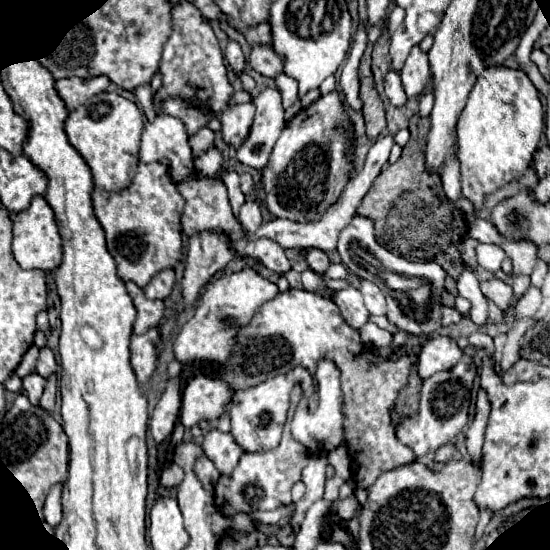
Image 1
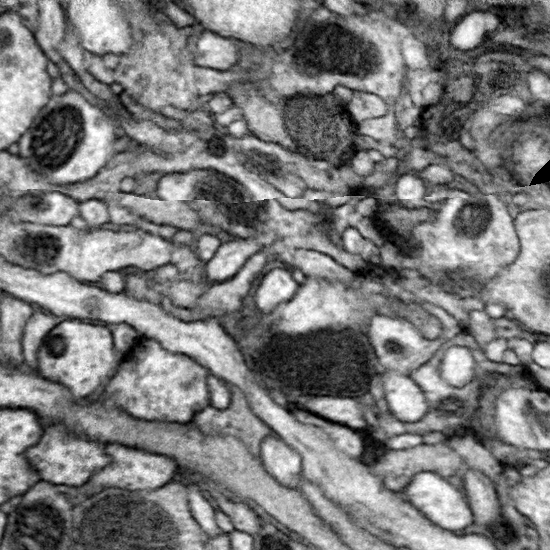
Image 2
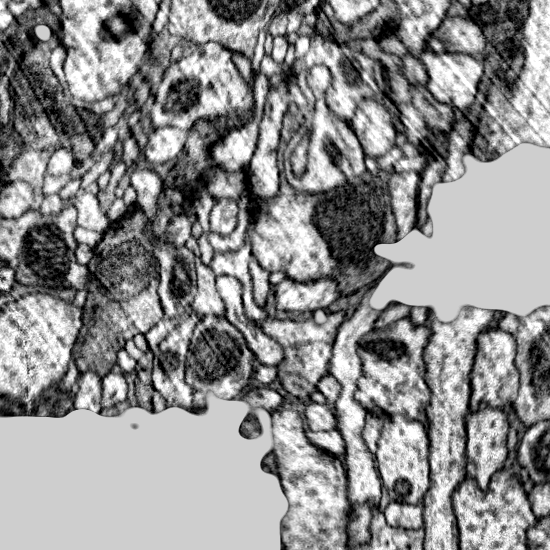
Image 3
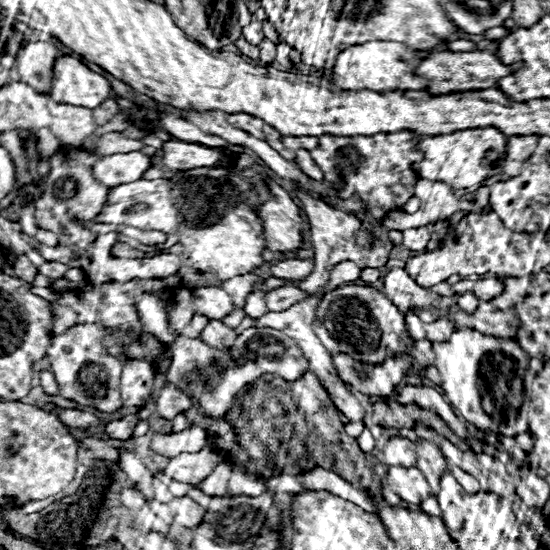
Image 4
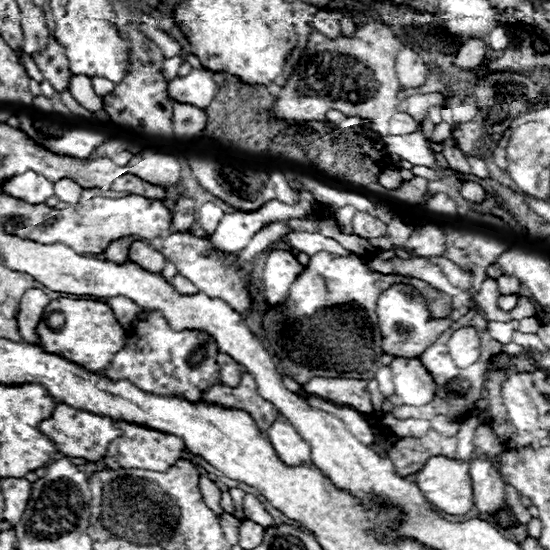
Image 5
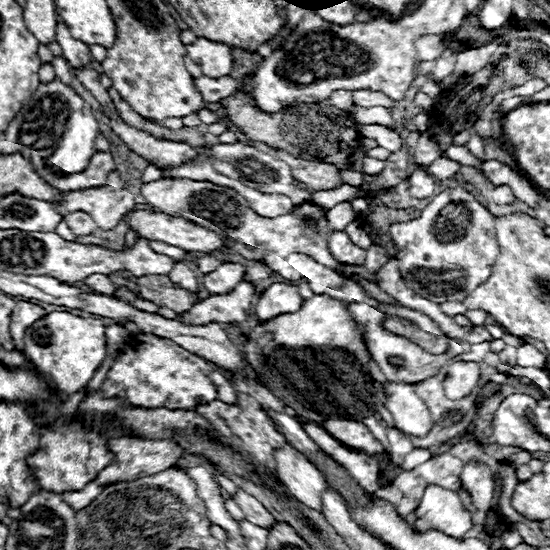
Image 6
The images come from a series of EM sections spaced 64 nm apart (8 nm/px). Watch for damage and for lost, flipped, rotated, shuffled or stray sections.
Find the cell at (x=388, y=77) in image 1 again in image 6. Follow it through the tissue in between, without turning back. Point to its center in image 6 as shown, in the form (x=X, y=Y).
(x=319, y=59)

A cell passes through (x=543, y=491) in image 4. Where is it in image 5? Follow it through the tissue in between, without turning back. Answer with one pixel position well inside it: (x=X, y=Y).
(x=56, y=68)

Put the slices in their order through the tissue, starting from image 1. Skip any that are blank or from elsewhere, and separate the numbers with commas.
1, 4, 3, 5, 2, 6

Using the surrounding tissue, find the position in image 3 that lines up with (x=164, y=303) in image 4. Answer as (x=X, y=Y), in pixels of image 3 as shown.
(x=230, y=168)

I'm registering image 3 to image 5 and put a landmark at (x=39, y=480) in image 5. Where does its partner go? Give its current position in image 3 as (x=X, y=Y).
(x=533, y=478)

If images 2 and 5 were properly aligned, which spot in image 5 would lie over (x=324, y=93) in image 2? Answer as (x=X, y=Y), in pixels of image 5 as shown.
(x=314, y=122)

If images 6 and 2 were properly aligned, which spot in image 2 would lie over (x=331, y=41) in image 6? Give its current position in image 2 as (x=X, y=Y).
(x=336, y=36)

